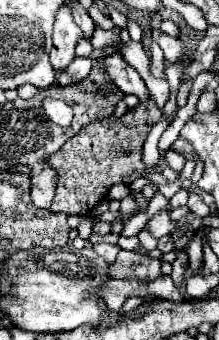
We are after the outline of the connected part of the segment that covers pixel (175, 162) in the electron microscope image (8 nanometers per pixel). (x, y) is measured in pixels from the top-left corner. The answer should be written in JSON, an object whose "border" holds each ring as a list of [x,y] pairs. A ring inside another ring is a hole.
{"border":[[[167,150],[165,152],[165,160],[167,160],[167,164],[175,170],[175,172],[181,172],[181,168],[183,168],[183,164],[185,164],[185,156],[183,154],[179,154],[179,152],[175,152],[175,150]]]}

